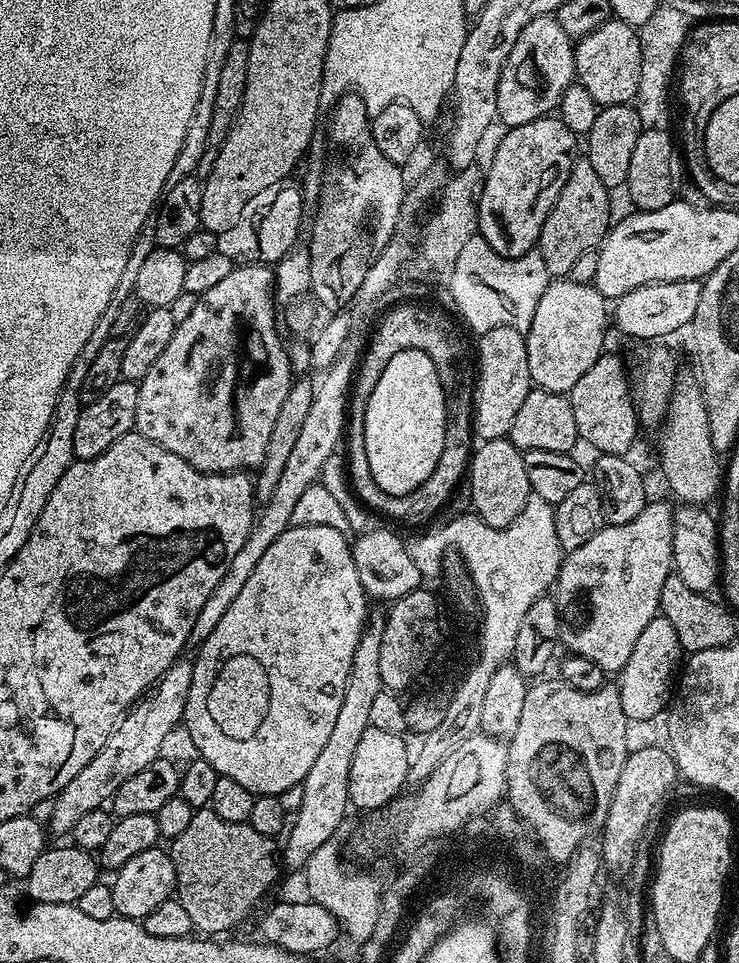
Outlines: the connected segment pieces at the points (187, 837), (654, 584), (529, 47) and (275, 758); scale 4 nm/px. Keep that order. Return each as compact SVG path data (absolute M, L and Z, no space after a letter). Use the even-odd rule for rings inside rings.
M211 807L193 811L190 818L190 826L186 826L186 830L182 830L182 834L178 834L178 838L174 838L170 842L170 855L174 862L174 874L176 875L175 899L180 900L182 907L190 913L190 922L197 933L220 934L216 932L228 932L247 918L248 911L275 886L276 879L279 878L280 872L282 873L282 864L278 859L278 844L276 843L277 841L273 837L266 834L258 834L258 830L254 830L254 826L243 824L242 822L226 822L226 818L218 818L218 814L214 814Z
M649 502L644 505L642 514L638 514L638 518L634 518L625 524L608 524L598 530L598 534L594 534L594 538L590 538L590 542L578 546L578 550L567 553L563 557L560 573L554 585L554 599L556 602L556 615L558 617L558 640L561 645L568 647L567 651L574 656L582 658L590 658L590 662L602 669L605 674L619 673L620 669L626 666L626 661L630 659L630 654L634 651L634 646L638 642L638 637L642 635L642 630L646 630L646 622L650 622L660 612L660 591L666 582L666 578L673 575L672 564L672 526L673 526L673 505L655 504Z
M555 15L534 18L534 22L527 24L522 34L518 34L518 42L514 42L514 50L510 50L510 58L506 58L506 66L498 82L498 110L496 111L498 120L509 129L549 115L559 105L564 92L576 79L574 40L566 34L566 30L562 30Z
M298 524L289 526L276 539L274 546L262 554L262 562L254 566L254 574L250 574L246 586L242 586L238 598L230 605L230 610L222 614L218 626L210 633L210 638L201 644L192 660L194 678L190 678L190 698L186 698L183 727L188 727L188 736L197 748L199 759L210 762L220 776L234 778L241 786L246 786L253 796L279 796L295 789L304 783L306 774L310 774L310 766L314 766L322 746L334 731L334 721L338 718L338 710L342 706L342 694L346 694L346 682L350 678L350 662L354 662L354 650L358 650L358 638L362 634L370 611L370 600L366 595L362 582L358 578L358 570L354 566L352 545L349 537L325 524Z

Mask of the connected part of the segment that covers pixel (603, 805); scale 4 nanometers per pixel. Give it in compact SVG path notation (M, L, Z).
M540 678L529 687L526 702L522 702L522 719L518 722L518 730L514 730L512 739L507 741L508 757L506 758L506 800L527 825L528 831L535 837L536 843L543 849L549 861L560 860L566 862L584 844L589 843L603 829L606 814L610 810L610 802L614 794L614 786L618 786L618 774L622 774L622 766L626 762L629 750L626 744L626 730L629 724L626 710L622 710L620 689L616 686L605 686L593 692L583 692L569 688L559 678Z

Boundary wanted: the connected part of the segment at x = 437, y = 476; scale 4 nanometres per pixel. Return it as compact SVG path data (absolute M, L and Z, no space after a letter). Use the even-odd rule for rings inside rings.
M457 380L453 385L443 386L444 398L448 408L464 406L464 410L458 414L448 414L447 426L444 427L442 453L438 456L438 463L434 473L426 482L418 486L417 490L408 495L388 494L382 490L378 483L374 484L373 495L378 498L370 503L369 509L380 512L382 515L406 524L422 524L428 521L450 498L463 474L467 473L471 463L471 455L474 451L474 429L472 426L472 414L474 411L475 387L471 381Z

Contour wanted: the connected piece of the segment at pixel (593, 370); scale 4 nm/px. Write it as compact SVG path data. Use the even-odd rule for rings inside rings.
M601 354L598 362L574 382L570 393L574 410L576 435L581 441L588 440L597 453L605 456L623 456L631 453L636 440L636 407L632 401L632 385L628 383L628 370L625 361L616 356Z

